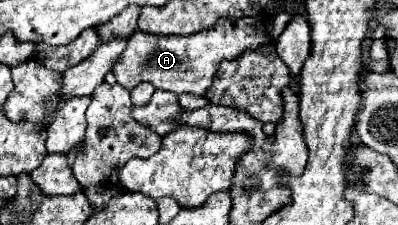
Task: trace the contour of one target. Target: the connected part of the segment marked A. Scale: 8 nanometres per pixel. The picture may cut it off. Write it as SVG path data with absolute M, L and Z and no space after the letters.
M248 18L220 20L214 28L188 36L152 36L134 32L124 54L120 54L112 72L116 82L126 90L134 90L140 82L150 82L154 88L170 90L174 94L204 96L212 86L222 60L236 60L246 50L256 50L268 42L264 24L248 24Z

